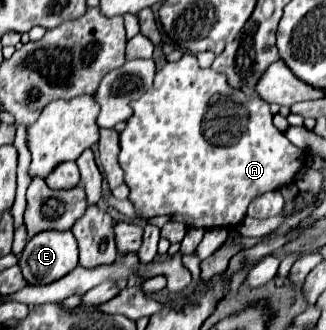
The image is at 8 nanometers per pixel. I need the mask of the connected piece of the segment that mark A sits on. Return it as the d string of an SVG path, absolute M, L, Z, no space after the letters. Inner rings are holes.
M186 52L178 62L168 62L154 78L154 86L150 88L150 92L146 92L142 98L138 98L134 104L134 114L128 120L128 126L120 132L120 166L124 170L124 178L126 184L130 186L130 200L136 204L136 210L142 218L152 218L152 216L160 216L160 214L172 214L174 220L186 224L186 226L194 226L194 228L236 228L244 216L246 210L250 206L250 202L254 198L258 198L264 192L270 190L280 190L282 186L288 186L296 180L296 174L308 164L308 154L304 150L300 150L298 146L294 146L274 124L272 124L272 112L268 102L264 102L260 96L250 96L244 100L244 92L234 90L228 86L226 76L214 72L212 68L200 68L198 60L194 54Z

